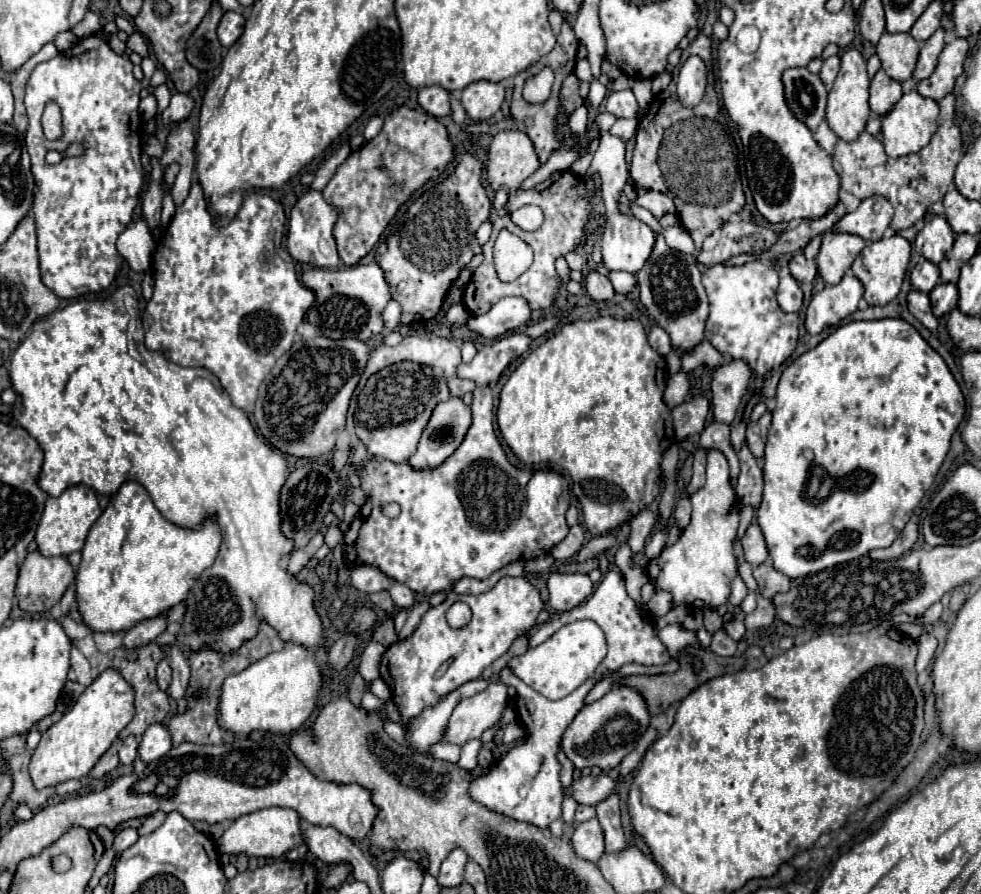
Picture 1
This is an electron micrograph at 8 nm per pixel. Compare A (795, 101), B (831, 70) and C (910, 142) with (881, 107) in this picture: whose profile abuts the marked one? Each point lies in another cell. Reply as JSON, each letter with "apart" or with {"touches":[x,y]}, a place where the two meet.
{"A":"apart","B":"apart","C":{"touches":[894,103]}}

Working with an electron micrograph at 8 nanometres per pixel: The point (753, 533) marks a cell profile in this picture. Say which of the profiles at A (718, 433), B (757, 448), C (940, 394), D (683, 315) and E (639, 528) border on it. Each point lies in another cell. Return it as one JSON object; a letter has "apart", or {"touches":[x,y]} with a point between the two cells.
{"A":"apart","B":"apart","C":{"touches":[763,537]},"D":"apart","E":"apart"}

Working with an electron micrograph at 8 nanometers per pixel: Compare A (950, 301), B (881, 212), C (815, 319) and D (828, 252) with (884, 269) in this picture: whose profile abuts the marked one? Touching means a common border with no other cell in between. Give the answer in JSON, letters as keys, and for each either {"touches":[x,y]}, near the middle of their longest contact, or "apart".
{"A":"apart","B":{"touches":[875,240]},"C":{"touches":[859,281]},"D":{"touches":[856,256]}}

